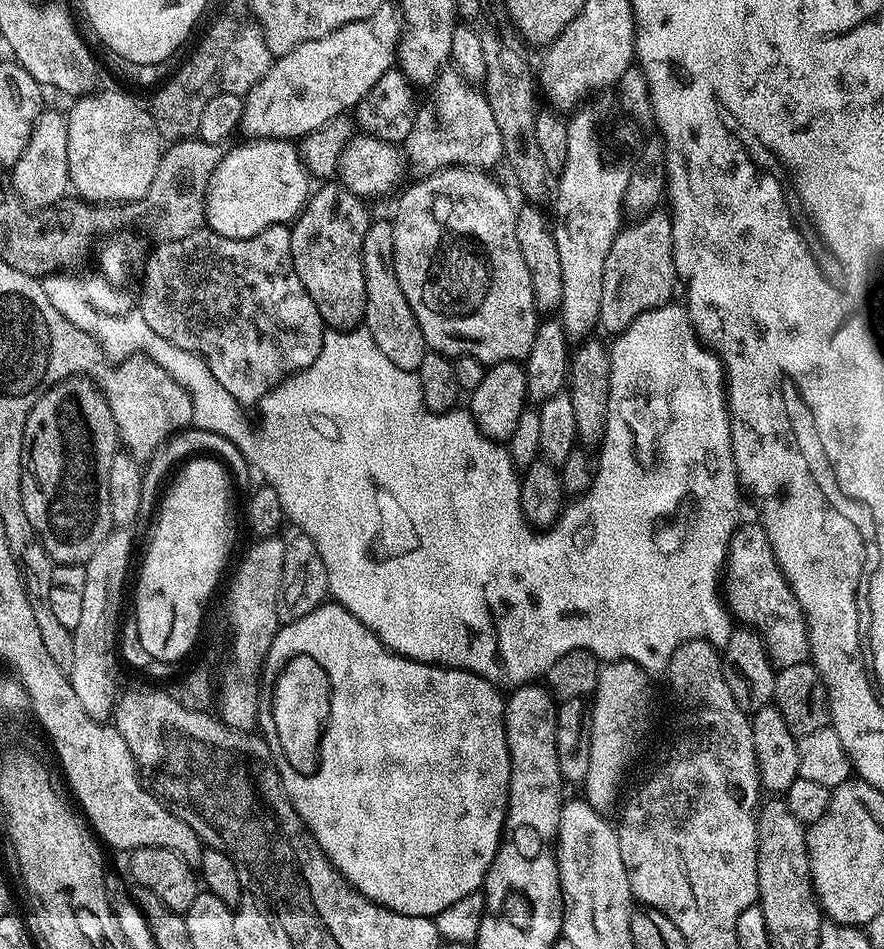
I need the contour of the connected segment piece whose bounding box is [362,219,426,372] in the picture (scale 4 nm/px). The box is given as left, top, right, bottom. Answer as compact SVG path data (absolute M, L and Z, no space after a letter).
M373 219L366 230L366 242L362 242L364 255L364 281L366 282L366 310L363 327L370 330L374 342L378 342L378 350L398 366L398 370L416 372L422 366L422 358L426 351L424 335L418 326L418 318L414 318L414 310L410 310L410 302L406 302L406 294L402 294L402 286L398 286L398 278L394 274L392 255L394 254L394 234L392 225L386 219Z

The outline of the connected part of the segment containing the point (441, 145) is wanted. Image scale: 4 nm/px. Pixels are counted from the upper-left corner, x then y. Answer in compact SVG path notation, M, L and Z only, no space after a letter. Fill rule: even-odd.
M445 66L436 75L436 83L431 85L428 101L421 103L416 110L414 126L402 145L403 155L416 168L425 168L431 174L442 168L478 168L492 170L501 163L504 147L502 134L498 134L498 122L494 122L494 110L490 110L488 98L479 87L465 80L455 67Z

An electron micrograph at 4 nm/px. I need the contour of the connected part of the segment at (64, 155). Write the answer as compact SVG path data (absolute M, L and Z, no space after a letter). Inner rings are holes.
M45 110L34 122L30 142L22 150L22 158L10 169L12 191L33 209L50 208L65 199L69 191L68 178L68 118L62 111Z

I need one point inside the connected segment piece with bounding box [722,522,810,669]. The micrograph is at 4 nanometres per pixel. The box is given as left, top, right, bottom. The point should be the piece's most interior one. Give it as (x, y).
(755, 590)

